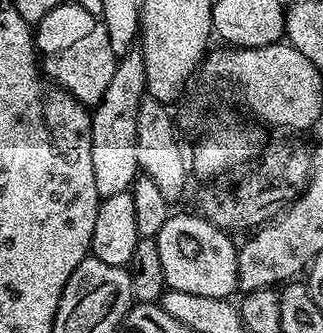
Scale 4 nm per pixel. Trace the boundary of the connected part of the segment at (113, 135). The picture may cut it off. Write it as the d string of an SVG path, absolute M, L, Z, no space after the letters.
M131 50L118 57L116 74L104 90L104 98L93 105L90 118L92 130L92 174L96 174L96 190L99 197L130 192L140 175L136 158L136 110L142 97L147 95L144 78L144 58L141 51Z

